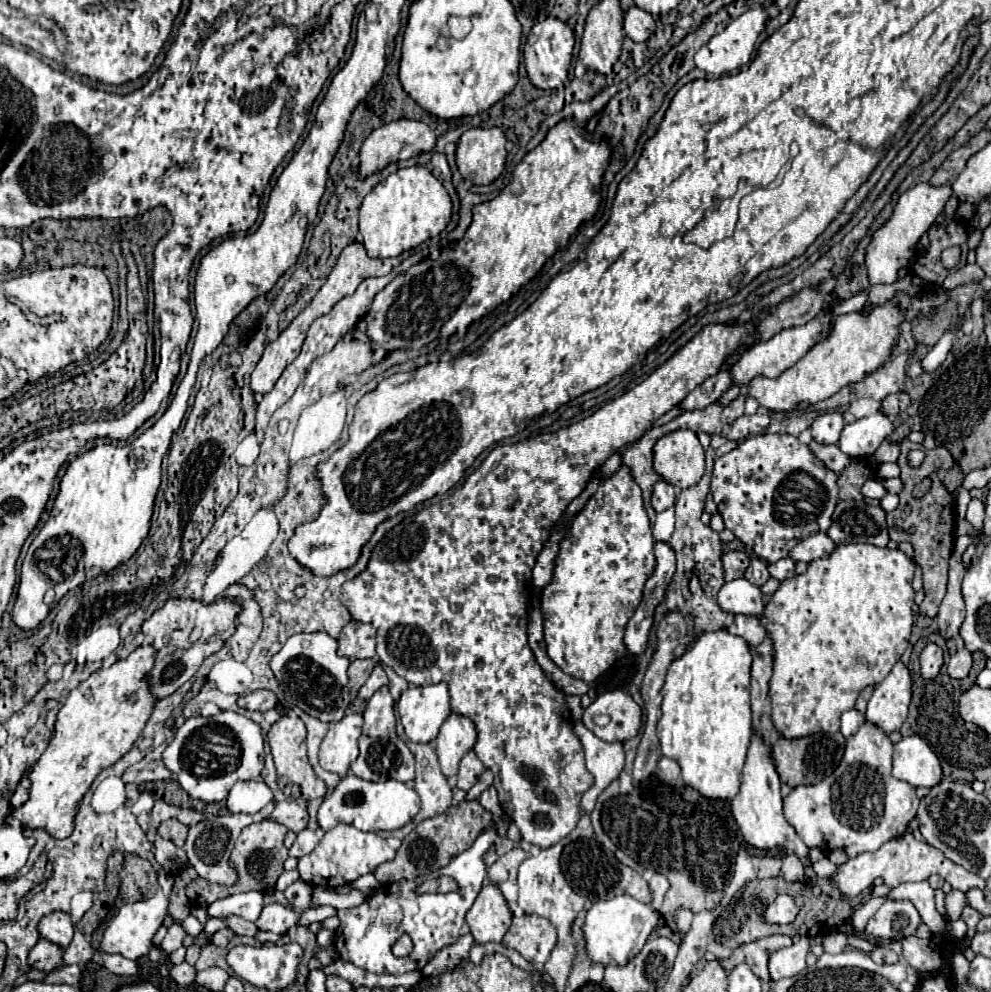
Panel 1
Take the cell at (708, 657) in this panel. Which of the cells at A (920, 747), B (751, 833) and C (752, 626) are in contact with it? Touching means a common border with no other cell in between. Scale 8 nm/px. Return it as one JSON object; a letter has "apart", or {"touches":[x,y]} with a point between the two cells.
{"A":"apart","B":{"touches":[742,767]},"C":{"touches":[739,636]}}

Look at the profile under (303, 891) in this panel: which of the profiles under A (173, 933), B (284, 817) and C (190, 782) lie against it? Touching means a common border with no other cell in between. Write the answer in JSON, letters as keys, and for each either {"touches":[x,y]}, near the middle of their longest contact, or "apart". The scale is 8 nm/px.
{"A":"apart","B":"apart","C":"apart"}

